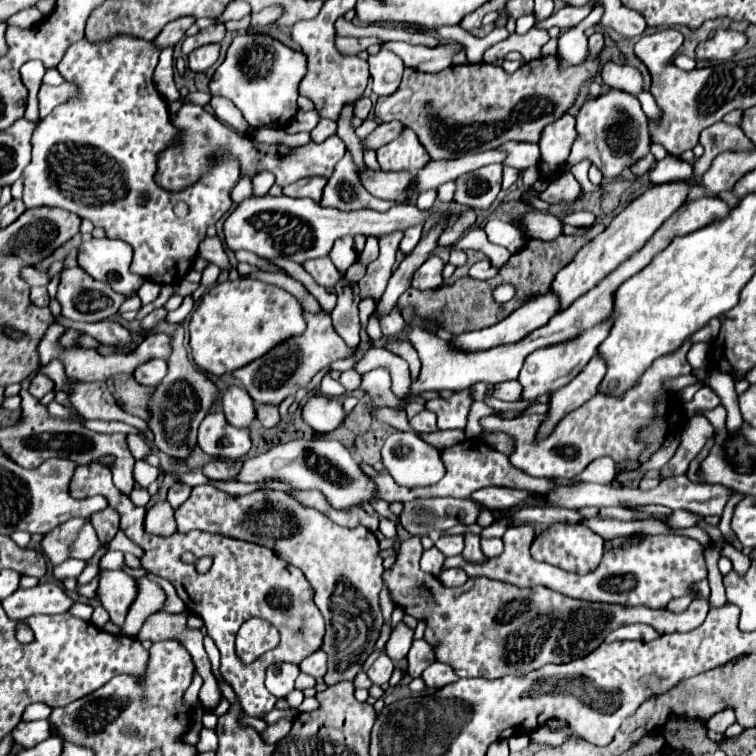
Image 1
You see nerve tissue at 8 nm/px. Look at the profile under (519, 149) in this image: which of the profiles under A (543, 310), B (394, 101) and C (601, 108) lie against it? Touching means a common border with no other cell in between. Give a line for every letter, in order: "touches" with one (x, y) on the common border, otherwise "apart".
A: apart
B: touches (519, 141)
C: apart

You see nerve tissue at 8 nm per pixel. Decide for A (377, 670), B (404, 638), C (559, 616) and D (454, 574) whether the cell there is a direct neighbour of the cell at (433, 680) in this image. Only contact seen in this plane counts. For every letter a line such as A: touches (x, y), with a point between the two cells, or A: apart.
A: apart
B: apart
C: touches (449, 666)
D: apart

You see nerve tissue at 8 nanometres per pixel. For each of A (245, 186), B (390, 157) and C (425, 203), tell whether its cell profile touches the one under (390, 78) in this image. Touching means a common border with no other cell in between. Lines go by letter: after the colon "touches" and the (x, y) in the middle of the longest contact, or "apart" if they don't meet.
A: apart
B: apart
C: apart

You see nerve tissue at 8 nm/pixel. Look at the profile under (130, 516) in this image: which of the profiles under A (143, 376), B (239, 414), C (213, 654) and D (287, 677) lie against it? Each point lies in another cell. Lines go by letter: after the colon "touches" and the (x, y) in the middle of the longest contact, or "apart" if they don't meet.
A: apart
B: apart
C: touches (220, 656)
D: touches (266, 672)

